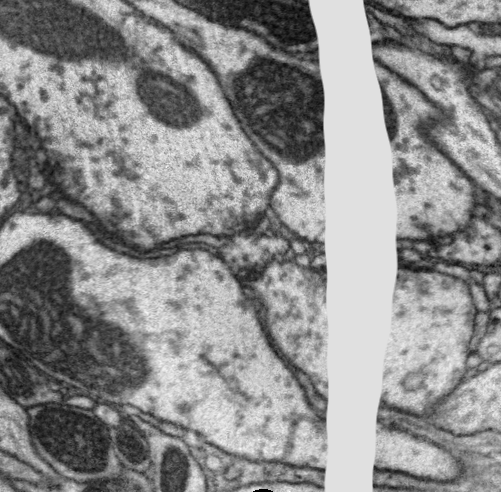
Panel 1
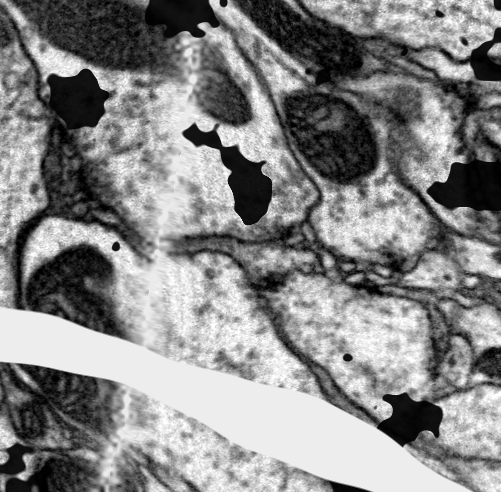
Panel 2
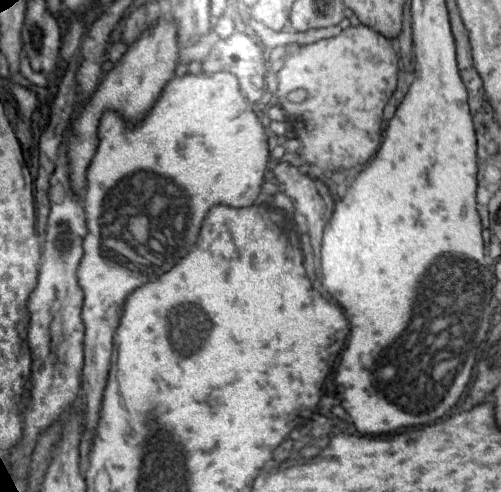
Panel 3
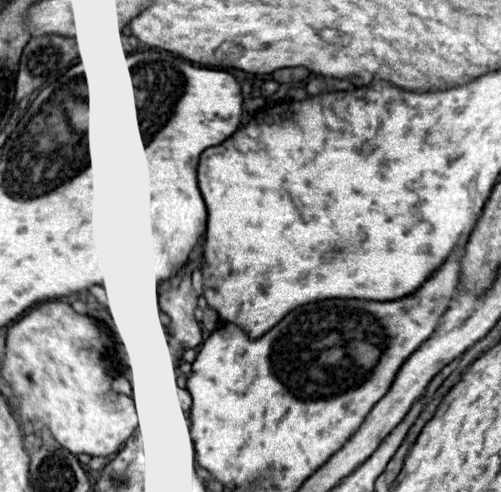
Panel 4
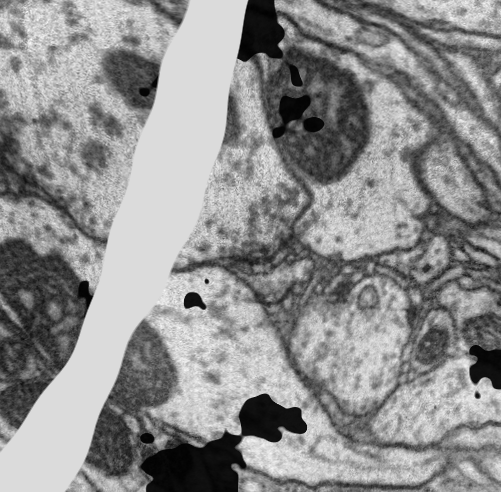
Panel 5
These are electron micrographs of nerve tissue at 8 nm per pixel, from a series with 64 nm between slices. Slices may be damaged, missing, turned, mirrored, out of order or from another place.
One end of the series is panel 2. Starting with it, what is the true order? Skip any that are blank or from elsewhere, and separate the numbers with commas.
2, 1, 3, 5, 4

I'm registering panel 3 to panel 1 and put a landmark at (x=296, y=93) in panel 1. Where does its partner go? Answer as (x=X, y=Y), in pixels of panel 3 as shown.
(x=124, y=218)

